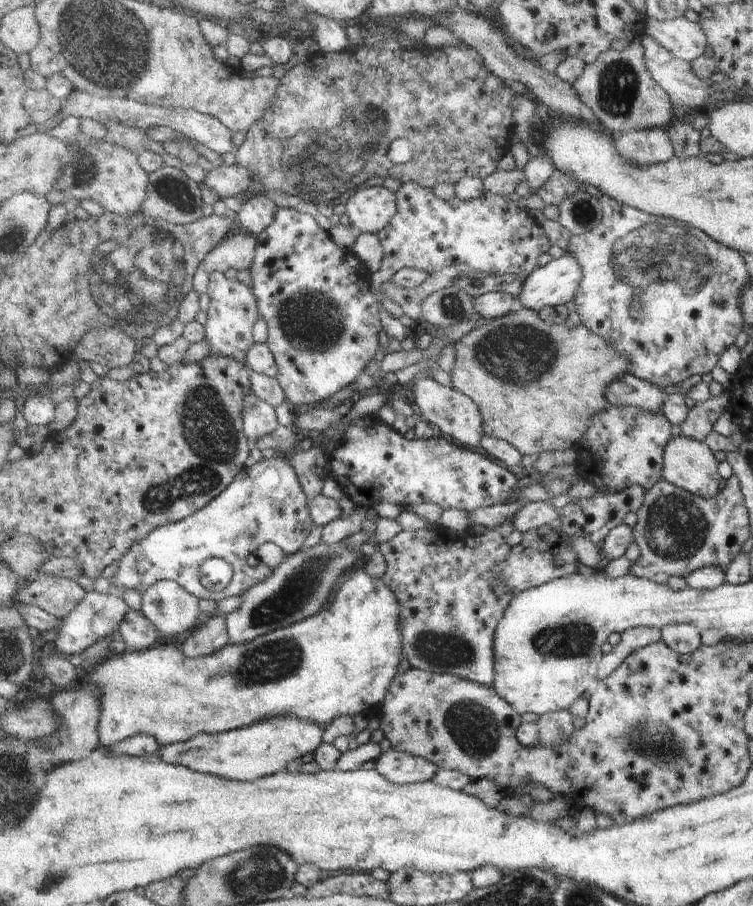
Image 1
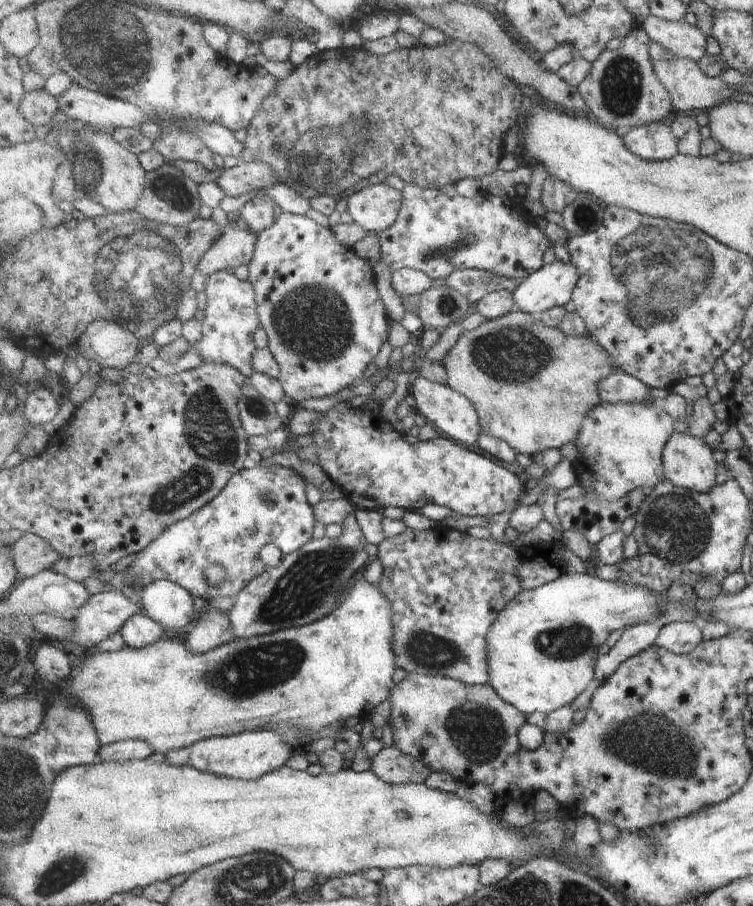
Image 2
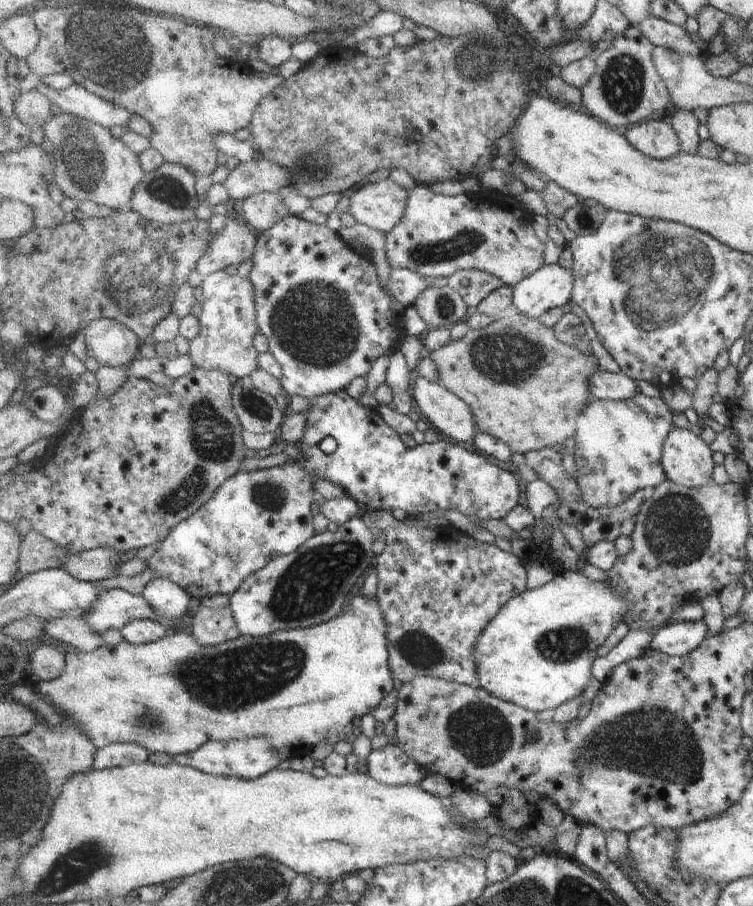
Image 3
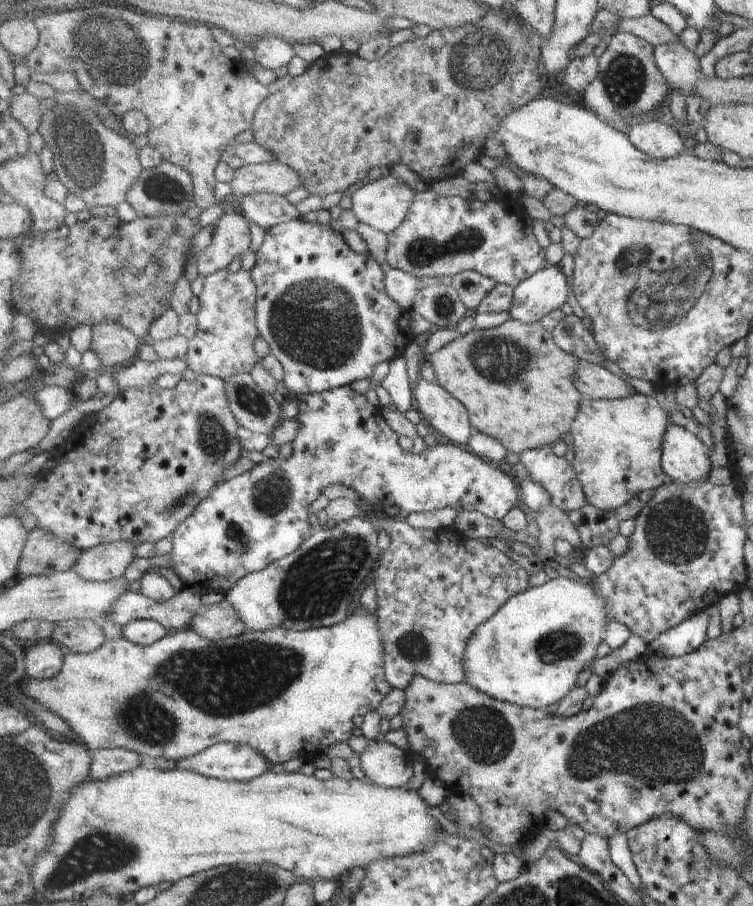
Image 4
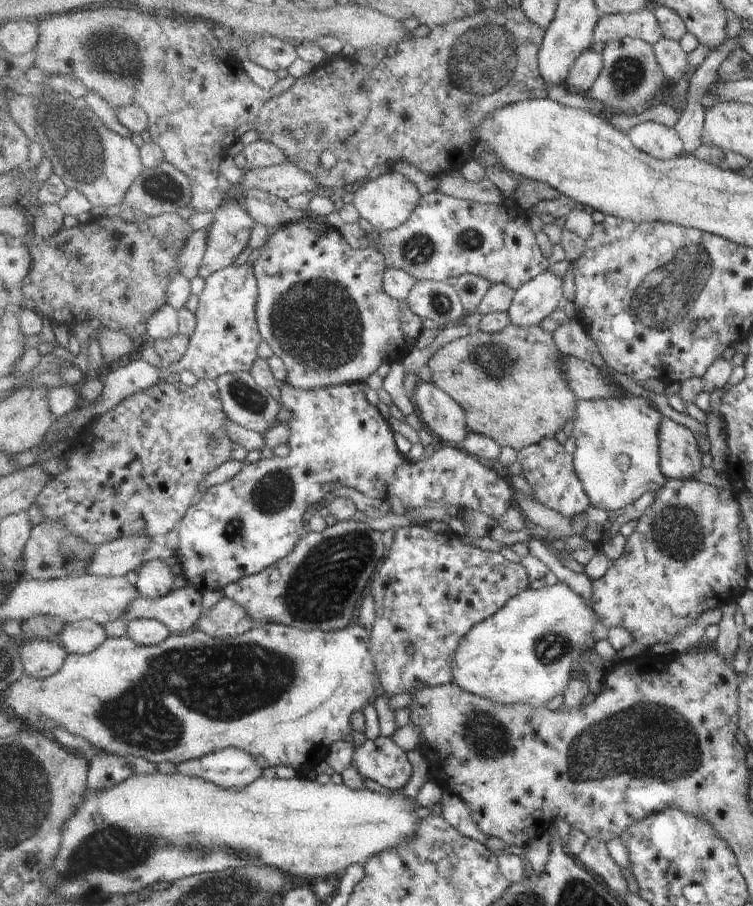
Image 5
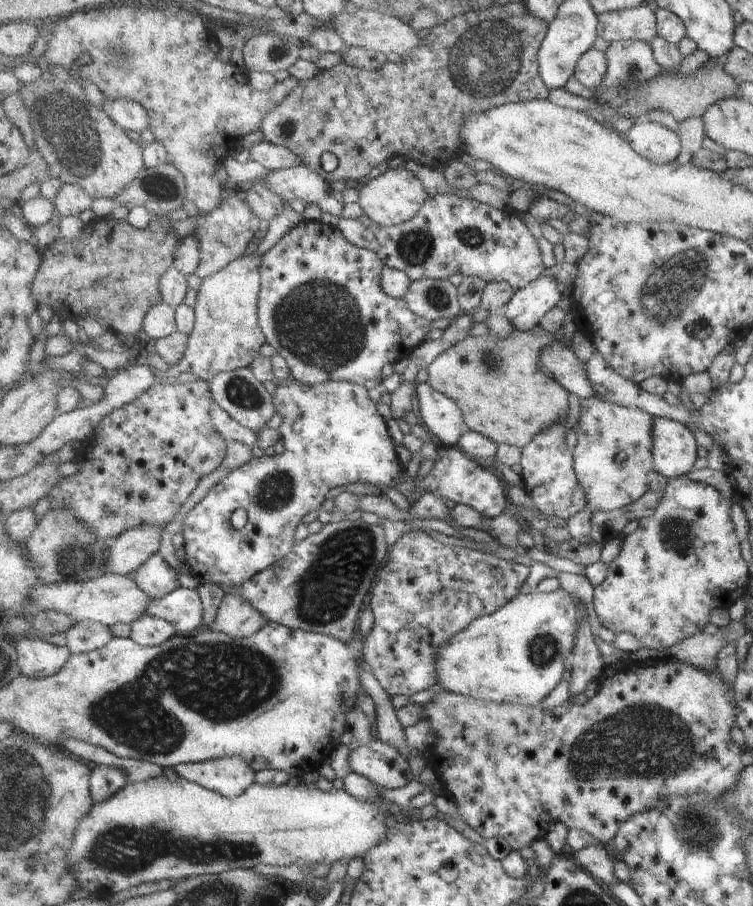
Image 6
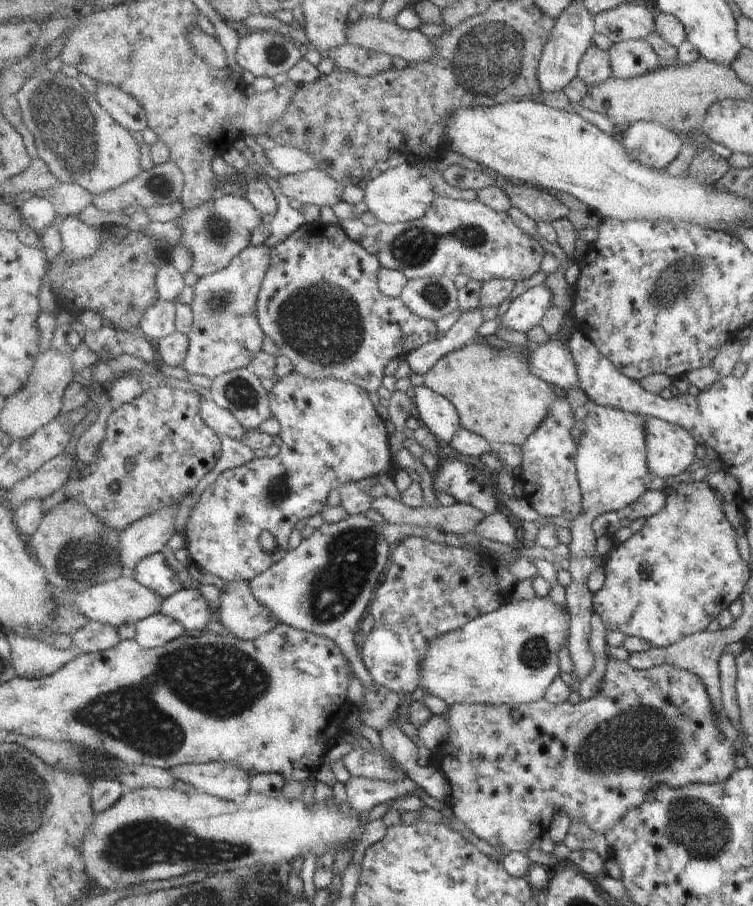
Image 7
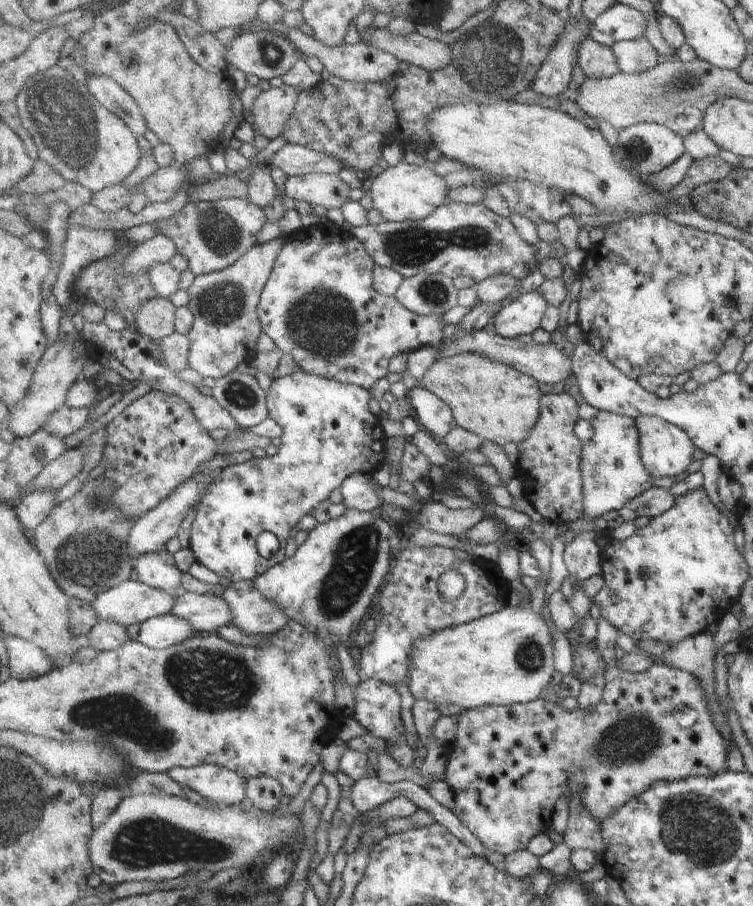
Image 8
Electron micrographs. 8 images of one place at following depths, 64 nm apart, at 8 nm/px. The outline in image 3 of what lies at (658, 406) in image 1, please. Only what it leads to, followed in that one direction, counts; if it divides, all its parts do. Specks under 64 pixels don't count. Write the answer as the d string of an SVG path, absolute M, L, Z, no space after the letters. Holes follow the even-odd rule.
M599 369L588 380L593 398L602 401L629 400L639 393L637 384L625 373L611 373Z

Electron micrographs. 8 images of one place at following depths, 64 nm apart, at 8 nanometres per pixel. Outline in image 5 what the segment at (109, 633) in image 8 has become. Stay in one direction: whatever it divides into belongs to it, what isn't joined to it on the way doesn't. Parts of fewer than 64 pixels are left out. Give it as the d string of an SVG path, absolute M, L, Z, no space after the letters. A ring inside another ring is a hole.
M83 619L75 623L66 622L62 633L58 636L69 654L78 655L97 650L108 638L103 625L91 619Z

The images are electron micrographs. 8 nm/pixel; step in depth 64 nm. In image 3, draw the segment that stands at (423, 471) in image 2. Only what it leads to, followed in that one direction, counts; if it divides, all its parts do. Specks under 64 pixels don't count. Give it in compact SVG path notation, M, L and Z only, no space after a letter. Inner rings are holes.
M345 389L318 397L311 397L309 400L312 408L309 411L303 412L308 423L303 438L302 449L304 450L304 454L302 457L298 460L291 461L290 463L285 463L283 466L277 465L274 467L265 467L264 469L256 469L249 472L240 471L235 476L228 478L228 480L216 490L216 496L209 500L207 504L204 504L196 513L193 513L192 517L180 522L169 533L169 536L161 542L157 552L147 560L149 563L148 568L155 571L155 576L165 577L166 579L171 579L173 582L176 582L179 586L182 586L193 599L200 599L203 598L203 596L215 596L216 594L227 594L228 596L231 596L236 590L240 589L240 586L244 584L244 580L250 574L264 569L275 557L297 552L297 550L317 533L316 526L313 524L311 504L313 504L313 499L316 499L316 497L319 496L316 488L314 488L314 484L318 477L321 479L328 479L332 483L341 484L345 489L345 494L349 494L349 496L353 497L363 508L365 508L365 510L367 510L367 512L382 510L392 511L395 510L395 508L401 508L401 510L404 510L408 515L417 515L435 512L437 510L455 509L463 514L475 516L480 520L491 520L504 519L513 509L517 508L517 505L520 504L519 500L524 500L521 494L521 484L519 484L519 480L517 480L511 472L507 472L507 470L503 470L503 468L491 464L485 456L481 456L481 454L477 454L477 452L471 452L471 450L467 450L467 448L461 448L459 444L453 444L451 439L447 440L447 444L445 444L445 440L437 440L434 443L423 443L414 448L407 448L407 446L405 446L399 439L400 434L385 422L383 415L377 408L364 406L359 399L349 396ZM329 436L336 441L337 446L334 452L325 454L319 446L321 446L321 442L323 442L325 438L329 438Z

